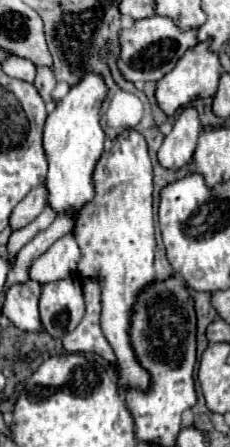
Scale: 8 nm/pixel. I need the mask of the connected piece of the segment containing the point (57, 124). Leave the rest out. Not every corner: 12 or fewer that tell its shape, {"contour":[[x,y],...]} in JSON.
{"contour":[[86,73],[48,115],[48,205],[94,195],[108,85]]}

